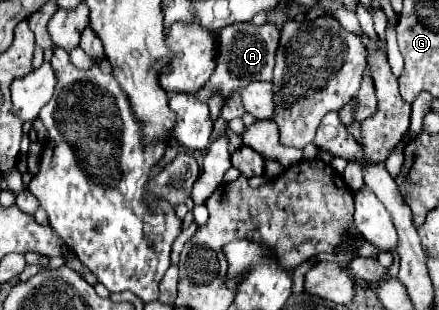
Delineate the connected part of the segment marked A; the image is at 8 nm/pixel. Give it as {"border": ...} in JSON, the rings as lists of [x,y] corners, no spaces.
{"border":[[[267,21],[263,25],[249,23],[237,23],[221,29],[217,33],[219,41],[219,53],[217,53],[217,67],[207,81],[207,85],[197,93],[197,97],[207,103],[213,95],[221,95],[223,101],[231,97],[233,91],[245,89],[253,81],[273,81],[273,69],[275,69],[275,55],[279,49],[281,31],[273,21]]]}

